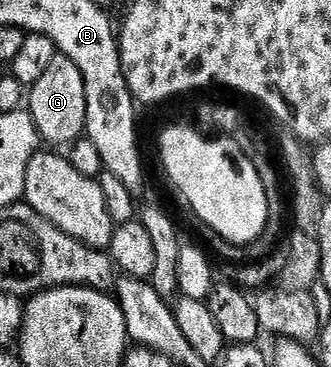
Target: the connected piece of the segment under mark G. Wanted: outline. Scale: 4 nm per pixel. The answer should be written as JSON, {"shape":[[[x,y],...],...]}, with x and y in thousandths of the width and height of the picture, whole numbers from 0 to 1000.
{"shape":[[[178,144],[166,153],[166,163],[154,163],[154,177],[142,183],[139,202],[118,218],[106,218],[100,234],[85,237],[82,297],[94,327],[106,327],[106,349],[118,360],[127,390],[145,392],[151,387],[160,395],[151,401],[205,401],[257,365],[257,341],[263,338],[263,240],[251,229],[251,196],[239,196],[239,185],[227,185],[227,163],[215,163]]]}

